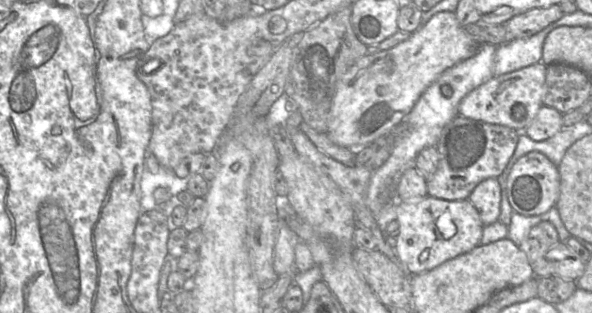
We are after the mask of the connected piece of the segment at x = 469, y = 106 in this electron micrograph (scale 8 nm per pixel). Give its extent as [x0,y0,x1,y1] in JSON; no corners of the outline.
[458,62,547,132]

